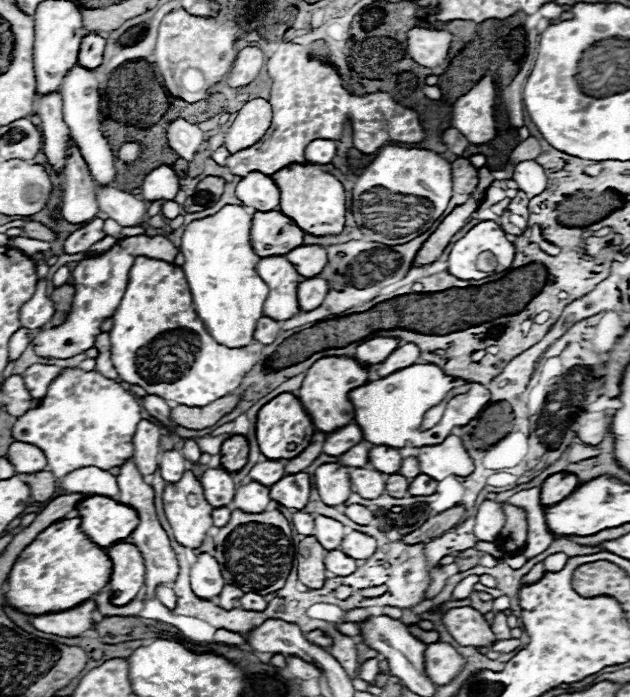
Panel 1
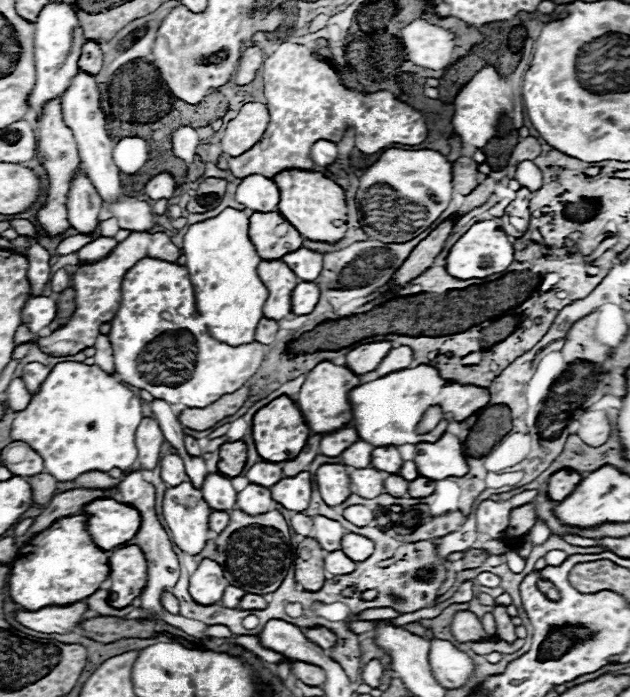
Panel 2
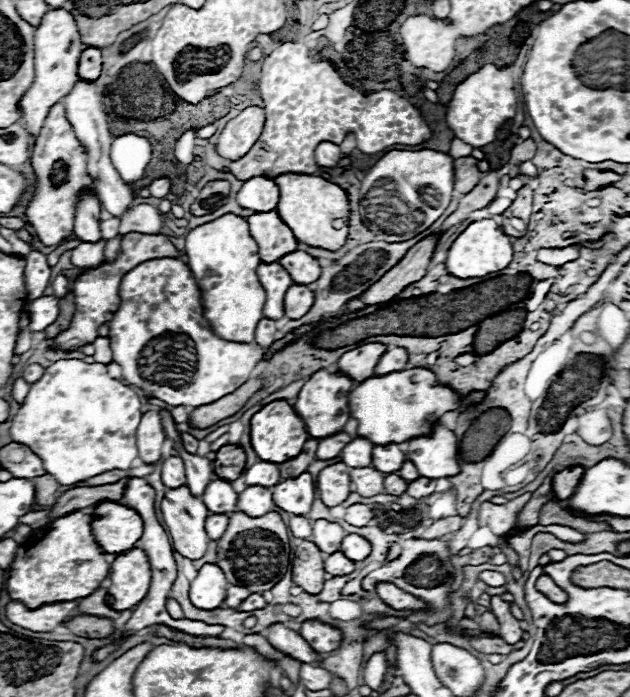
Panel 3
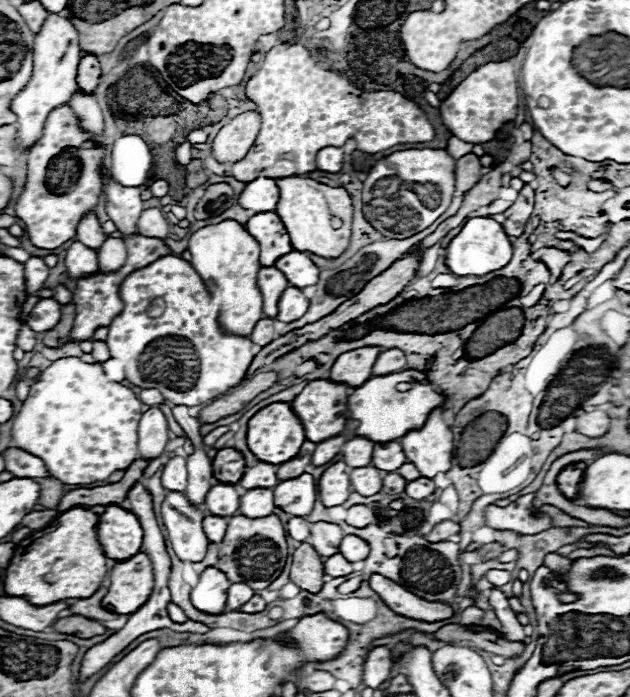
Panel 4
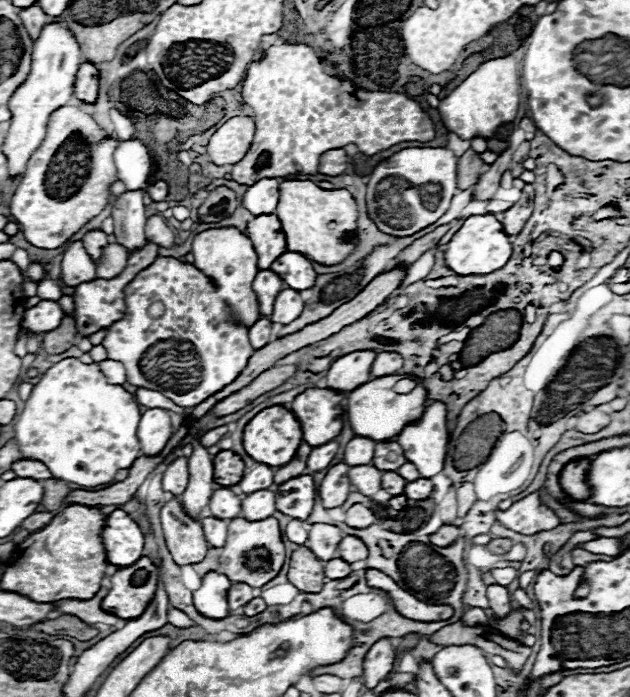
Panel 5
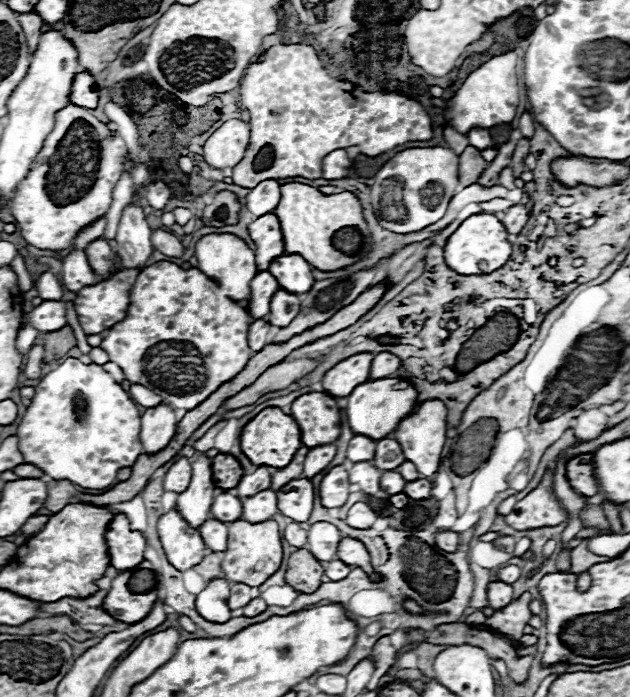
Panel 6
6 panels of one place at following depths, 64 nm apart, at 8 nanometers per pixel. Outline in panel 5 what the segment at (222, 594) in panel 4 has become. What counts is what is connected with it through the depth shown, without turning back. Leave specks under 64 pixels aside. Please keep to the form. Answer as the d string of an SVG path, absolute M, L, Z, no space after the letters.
M208 572L202 580L200 590L194 592L196 610L202 612L202 616L212 618L212 620L226 618L230 614L228 600L226 600L230 586L232 586L232 582L224 574Z

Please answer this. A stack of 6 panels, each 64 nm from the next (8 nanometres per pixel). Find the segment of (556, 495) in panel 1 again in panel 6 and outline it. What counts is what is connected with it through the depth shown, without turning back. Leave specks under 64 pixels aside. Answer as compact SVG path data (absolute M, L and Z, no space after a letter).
M580 454L566 464L568 480L574 490L578 490L584 496L594 496L598 492L598 482L594 480L594 456L592 454Z

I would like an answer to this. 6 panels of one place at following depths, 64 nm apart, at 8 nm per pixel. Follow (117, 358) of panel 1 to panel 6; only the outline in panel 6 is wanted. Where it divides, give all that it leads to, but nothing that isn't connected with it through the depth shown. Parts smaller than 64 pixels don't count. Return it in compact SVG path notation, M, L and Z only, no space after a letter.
M156 262L138 274L136 284L130 290L126 318L106 332L100 348L110 356L110 362L116 362L122 368L128 382L150 388L174 408L196 408L202 400L206 400L206 396L242 372L252 354L248 346L248 326L252 324L252 316L238 302L230 298L220 300L216 290L216 282L198 268L182 270L172 262Z

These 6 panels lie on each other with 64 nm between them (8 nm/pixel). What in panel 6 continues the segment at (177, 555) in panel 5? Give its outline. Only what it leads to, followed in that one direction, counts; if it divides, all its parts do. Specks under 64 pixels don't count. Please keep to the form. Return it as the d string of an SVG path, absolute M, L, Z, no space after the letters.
M172 508L158 520L158 536L168 562L180 572L196 566L206 556L206 544L198 530L190 528L186 520Z

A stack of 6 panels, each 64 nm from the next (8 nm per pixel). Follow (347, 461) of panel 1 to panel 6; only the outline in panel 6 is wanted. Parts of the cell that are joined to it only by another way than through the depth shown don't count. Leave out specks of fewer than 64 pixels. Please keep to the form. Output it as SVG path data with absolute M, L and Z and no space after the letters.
M356 434L348 444L346 458L352 462L364 462L364 460L372 460L374 452L376 452L376 440Z

